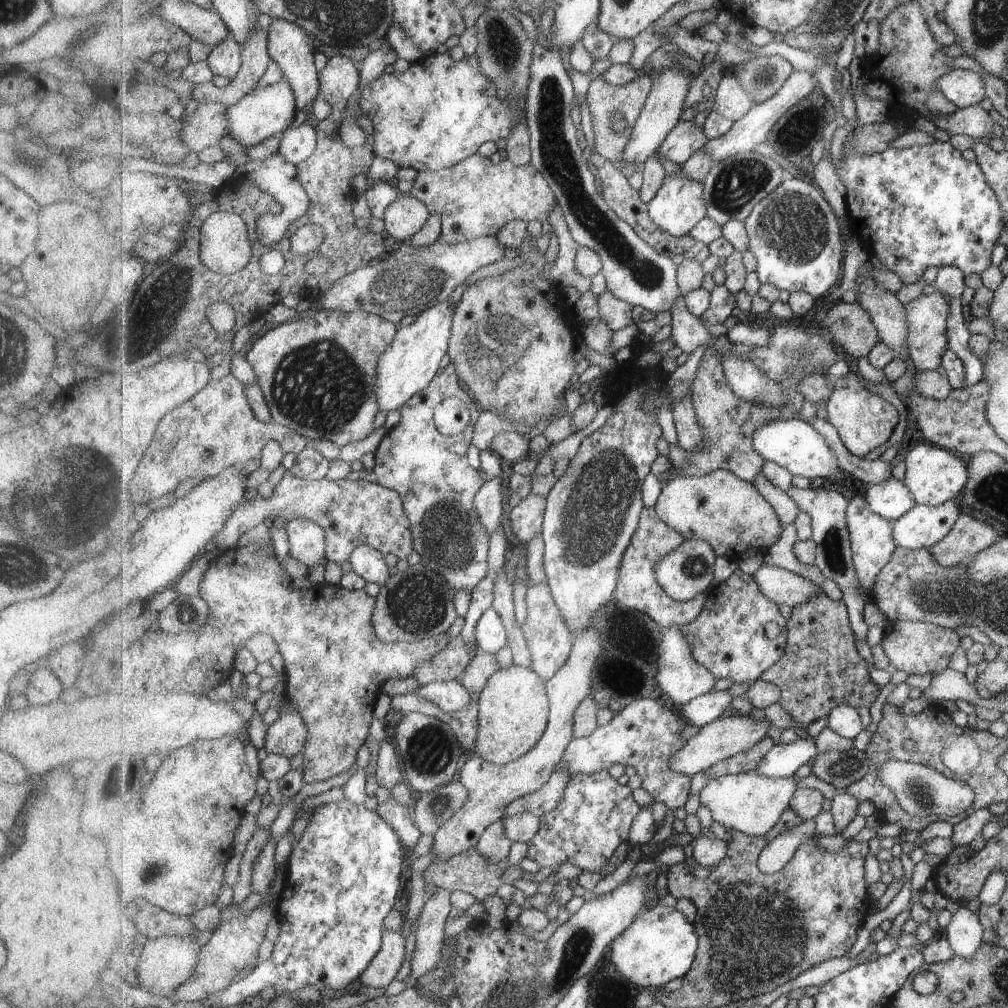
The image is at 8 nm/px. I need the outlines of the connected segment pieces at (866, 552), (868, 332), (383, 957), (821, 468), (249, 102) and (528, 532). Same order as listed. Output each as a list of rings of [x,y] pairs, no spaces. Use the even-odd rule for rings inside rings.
[[[857,496],[857,498],[853,498],[850,501],[848,530],[850,533],[854,568],[856,569],[861,589],[869,596],[869,602],[871,602],[872,591],[874,590],[879,574],[881,574],[883,568],[887,567],[887,564],[891,563],[894,553],[899,548],[897,542],[894,540],[893,522],[873,512],[865,496]]]
[[[858,301],[857,304],[833,306],[823,326],[843,350],[857,359],[869,356],[881,341],[872,317]]]
[[[386,929],[382,948],[379,950],[378,956],[375,956],[370,966],[363,972],[360,982],[374,989],[387,988],[395,980],[403,962],[405,962],[405,936],[403,932]]]
[[[799,418],[771,420],[754,433],[754,450],[767,462],[772,461],[789,470],[794,476],[800,475],[815,480],[822,478],[829,486],[835,472],[841,470],[838,457],[830,448],[825,437],[807,421]]]
[[[283,78],[278,84],[257,87],[238,104],[228,108],[226,111],[230,125],[228,135],[244,146],[246,150],[249,150],[277,134],[283,135],[289,128],[292,128],[297,114],[298,109],[296,108],[294,90],[291,89],[289,82]]]
[[[532,493],[511,510],[512,531],[520,542],[528,543],[538,534],[542,535],[546,516],[545,497]]]

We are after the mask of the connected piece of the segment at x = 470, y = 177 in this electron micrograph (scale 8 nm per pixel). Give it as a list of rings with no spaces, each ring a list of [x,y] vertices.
[[[478,153],[452,168],[418,173],[409,196],[421,200],[429,208],[431,215],[439,214],[442,217],[441,239],[448,244],[465,243],[480,237],[495,237],[505,224],[513,220],[547,222],[557,203],[550,182],[534,165],[515,165],[507,158],[493,164],[490,158],[483,158]]]

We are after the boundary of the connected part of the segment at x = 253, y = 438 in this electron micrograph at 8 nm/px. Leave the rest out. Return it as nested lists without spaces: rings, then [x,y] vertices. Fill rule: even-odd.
[[[229,374],[220,380],[211,380],[204,390],[201,390],[192,400],[169,412],[157,426],[154,442],[145,454],[138,473],[130,485],[133,492],[133,500],[141,505],[147,505],[151,501],[165,494],[173,493],[177,486],[188,478],[201,482],[209,478],[219,476],[229,468],[237,469],[245,476],[262,467],[262,453],[270,442],[267,438],[269,426],[258,420],[251,409],[250,401],[246,394],[246,386],[233,374]]]

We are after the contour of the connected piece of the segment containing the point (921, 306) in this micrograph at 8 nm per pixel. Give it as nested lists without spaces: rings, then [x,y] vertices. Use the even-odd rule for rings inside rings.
[[[939,291],[931,295],[923,294],[920,298],[906,305],[907,319],[910,325],[908,337],[912,368],[919,371],[936,371],[942,366],[943,356],[949,349],[948,320],[950,318],[950,302]]]

